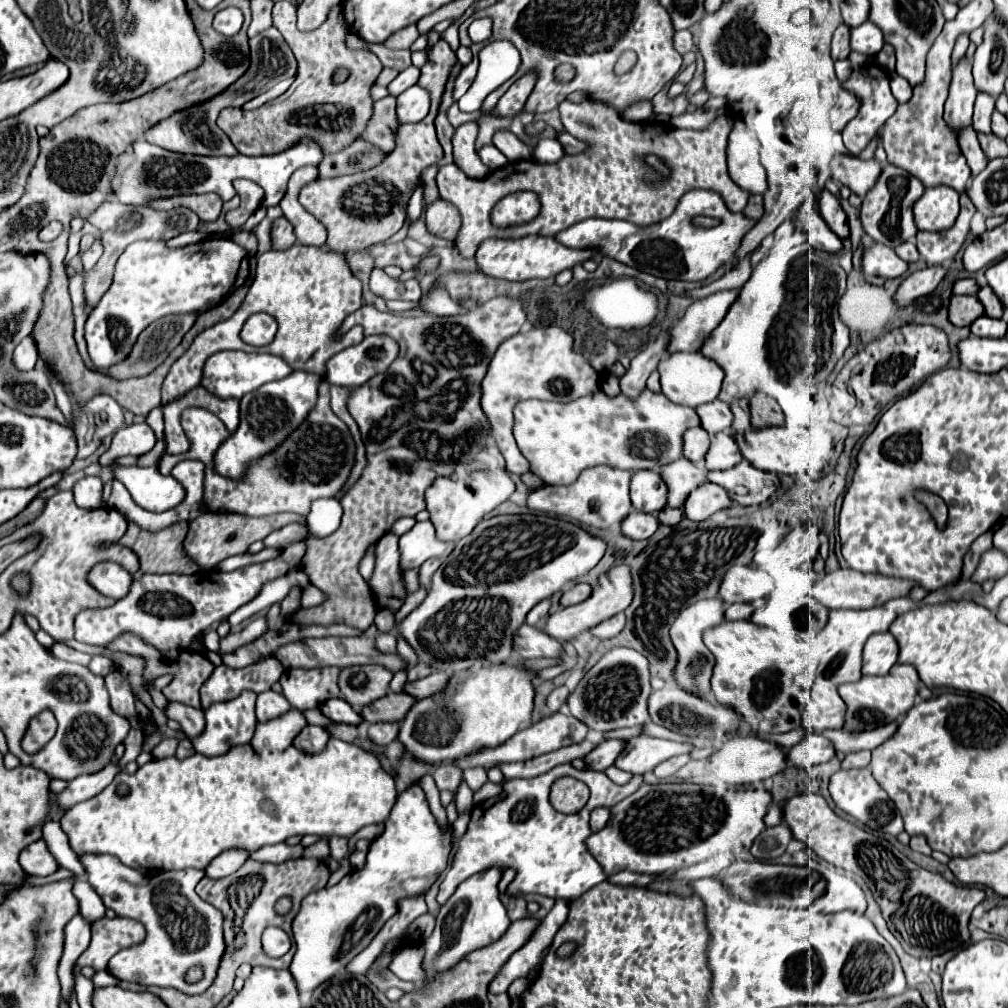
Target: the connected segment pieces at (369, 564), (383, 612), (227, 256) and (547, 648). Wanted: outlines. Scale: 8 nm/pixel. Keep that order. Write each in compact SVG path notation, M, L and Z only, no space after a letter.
M377 541L369 545L369 549L365 551L365 555L363 555L361 563L359 563L359 573L363 575L365 581L369 581L369 577L373 575L373 567L375 567L375 557L373 557L373 553L375 553L375 545L377 545Z
M379 609L379 615L375 617L375 625L377 625L379 633L391 631L393 625L395 625L395 613L393 611L387 611L387 609Z
M209 237L185 247L167 247L163 241L131 243L115 265L113 283L85 323L85 341L93 365L103 371L127 357L137 335L165 315L205 313L227 297L249 273L249 255L233 239Z
M521 625L521 629L517 629L517 637L513 637L513 651L523 659L559 657L561 645L557 639L549 637L543 629Z

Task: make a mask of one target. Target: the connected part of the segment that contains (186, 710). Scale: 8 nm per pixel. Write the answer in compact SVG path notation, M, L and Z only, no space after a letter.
M171 701L165 707L165 715L167 719L173 719L181 725L181 729L189 735L189 737L197 737L203 729L205 729L205 717L201 709L193 709L189 705Z

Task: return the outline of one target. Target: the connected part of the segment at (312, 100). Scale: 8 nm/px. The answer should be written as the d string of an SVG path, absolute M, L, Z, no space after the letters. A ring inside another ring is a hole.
M279 1L273 5L273 27L279 29L279 33L283 35L283 39L287 41L287 45L295 53L297 75L295 75L295 83L289 87L289 91L283 97L271 101L269 105L263 105L261 109L255 109L253 115L245 113L243 109L223 109L221 111L217 125L227 137L230 137L241 155L281 153L283 149L289 149L291 145L295 145L301 137L313 137L325 149L325 153L335 153L335 151L345 149L349 143L355 141L355 137L359 137L363 133L365 123L369 121L371 111L373 111L373 99L369 95L369 89L375 83L377 75L381 73L381 61L371 51L349 49L345 45L345 33L349 31L349 27L345 25L345 17L341 13L341 7L333 7L329 13L331 15L327 17L327 21L321 27L317 27L313 31L299 31L297 29L297 6L293 3L287 3L287 1ZM337 67L347 67L351 71L351 77L341 85L335 85L331 81L333 71Z

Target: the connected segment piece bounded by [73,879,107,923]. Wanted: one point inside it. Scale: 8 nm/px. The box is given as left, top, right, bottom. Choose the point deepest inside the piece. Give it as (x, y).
(91, 907)

